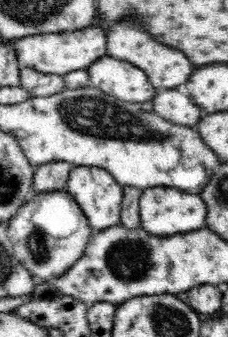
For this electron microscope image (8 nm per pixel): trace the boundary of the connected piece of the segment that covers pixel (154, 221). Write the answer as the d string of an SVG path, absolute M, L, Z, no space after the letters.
M157 186L144 189L140 200L140 227L149 235L165 238L177 233L187 233L205 228L207 221L207 207L199 199L199 195L183 193L169 186Z

